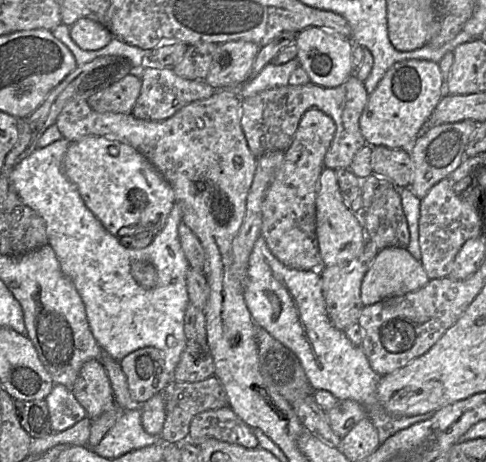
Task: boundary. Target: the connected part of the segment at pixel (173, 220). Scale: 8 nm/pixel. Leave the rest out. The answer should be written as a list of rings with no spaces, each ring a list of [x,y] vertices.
[[[176,203],[171,209],[166,223],[163,229],[155,236],[152,242],[145,248],[142,249],[130,249],[122,246],[119,240],[110,234],[101,224],[101,222],[95,217],[95,215],[87,208],[84,207],[85,218],[78,218],[77,222],[80,222],[80,225],[76,225],[76,230],[71,230],[70,228],[64,228],[64,232],[58,233],[58,225],[61,227],[60,221],[53,221],[46,224],[46,232],[48,237],[48,244],[53,249],[60,268],[62,272],[73,282],[78,294],[80,295],[82,302],[85,307],[85,313],[87,321],[89,324],[90,331],[97,342],[101,347],[104,353],[108,354],[114,361],[120,362],[125,356],[144,347],[154,347],[160,350],[164,356],[164,366],[166,371],[169,374],[169,382],[175,381],[174,371],[179,362],[180,356],[186,345],[186,337],[184,334],[184,316],[185,310],[189,304],[189,296],[186,286],[186,275],[188,269],[190,268],[189,263],[185,257],[185,254],[181,248],[180,240],[178,237],[178,226],[182,222],[182,212]]]

